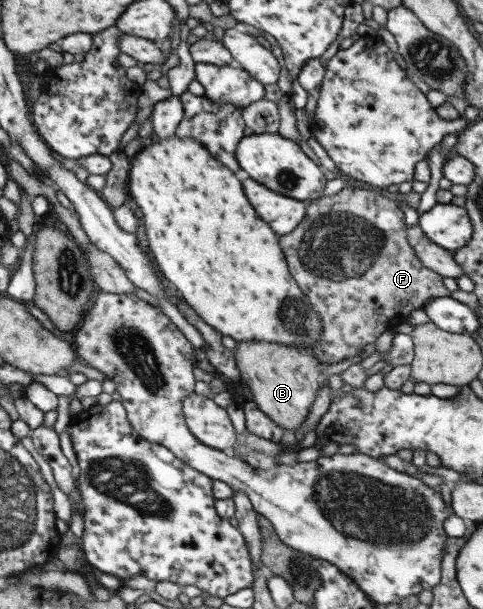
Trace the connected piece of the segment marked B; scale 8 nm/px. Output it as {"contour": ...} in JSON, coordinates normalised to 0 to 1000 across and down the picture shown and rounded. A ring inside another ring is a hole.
{"contour":[[[489,560],[482,575],[489,603],[497,619],[516,639],[530,668],[553,681],[576,701],[609,711],[636,685],[654,644],[683,616],[706,612],[725,599],[745,596],[774,578],[774,563],[749,570],[747,581],[737,580],[694,598],[665,598],[642,578],[615,567],[559,563],[557,560]]]}

